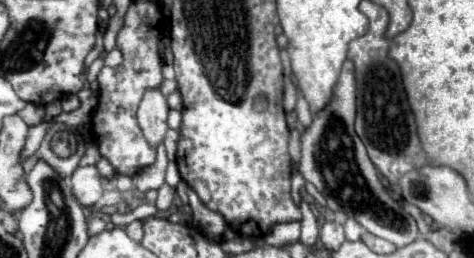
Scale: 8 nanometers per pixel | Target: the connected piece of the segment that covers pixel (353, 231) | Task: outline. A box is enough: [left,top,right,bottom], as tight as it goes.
[344,218,364,242]

